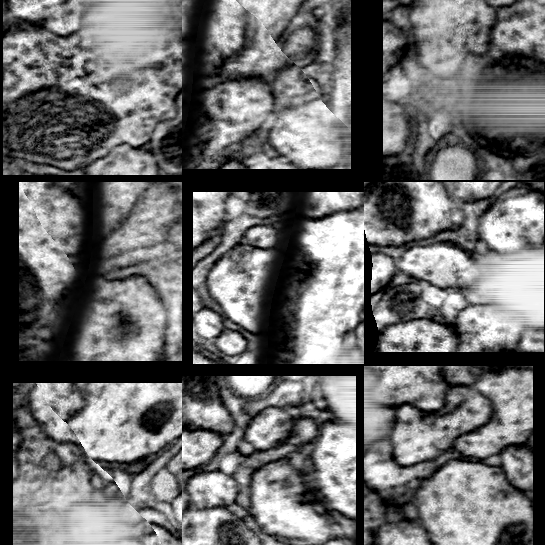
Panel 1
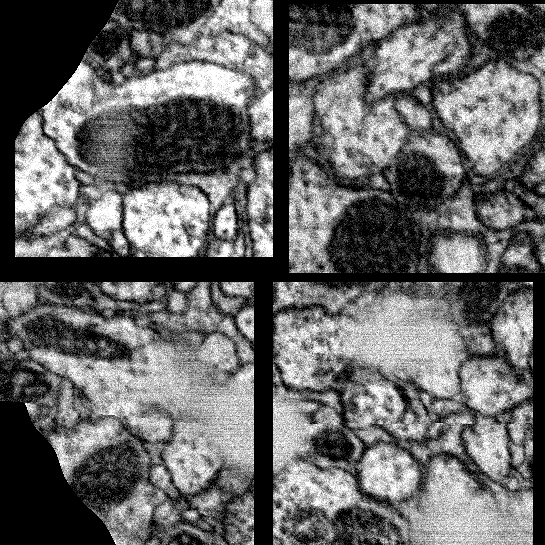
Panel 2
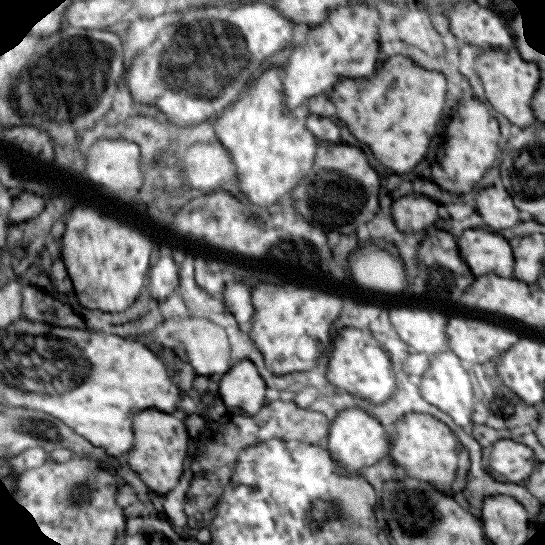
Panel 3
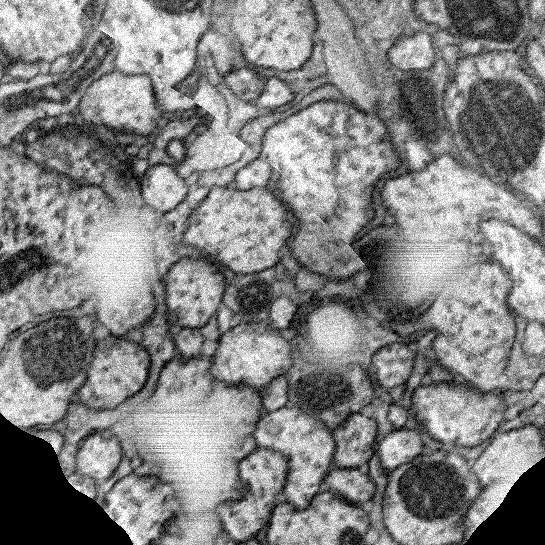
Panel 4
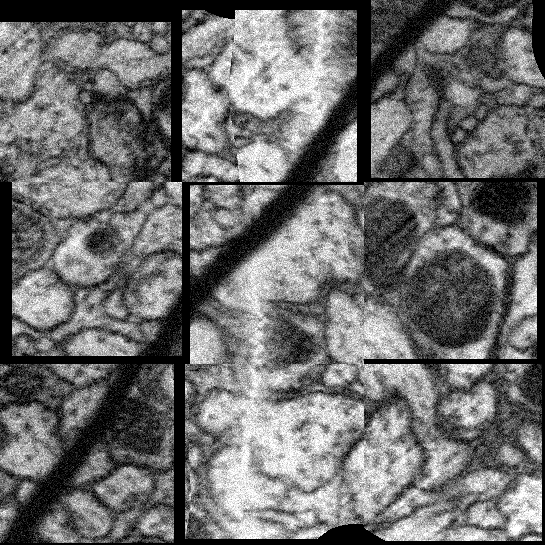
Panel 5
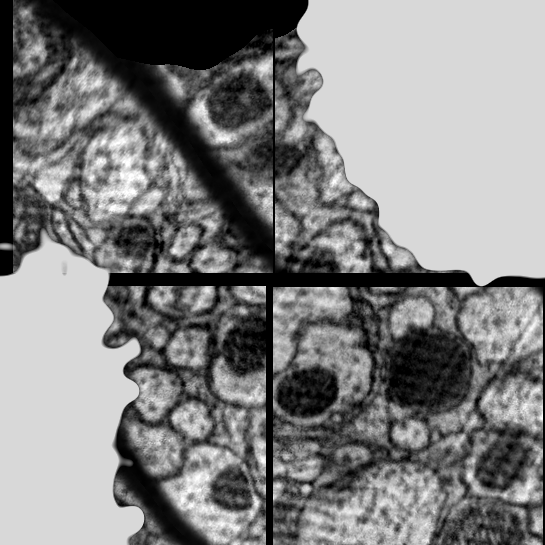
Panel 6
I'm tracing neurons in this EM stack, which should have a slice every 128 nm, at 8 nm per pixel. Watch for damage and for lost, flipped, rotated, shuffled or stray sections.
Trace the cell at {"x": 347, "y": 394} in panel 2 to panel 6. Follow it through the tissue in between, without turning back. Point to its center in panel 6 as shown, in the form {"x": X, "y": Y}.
{"x": 515, "y": 400}

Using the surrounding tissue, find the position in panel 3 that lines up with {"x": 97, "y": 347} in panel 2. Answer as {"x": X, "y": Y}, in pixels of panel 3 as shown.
{"x": 84, "y": 371}

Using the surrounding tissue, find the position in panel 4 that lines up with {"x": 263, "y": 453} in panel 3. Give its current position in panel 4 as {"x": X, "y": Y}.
{"x": 104, "y": 209}

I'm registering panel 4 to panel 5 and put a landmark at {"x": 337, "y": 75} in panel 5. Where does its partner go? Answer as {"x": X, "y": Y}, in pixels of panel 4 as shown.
{"x": 225, "y": 6}

